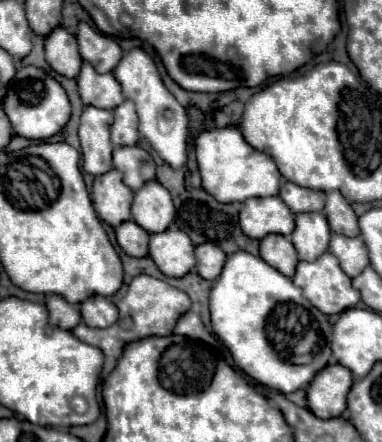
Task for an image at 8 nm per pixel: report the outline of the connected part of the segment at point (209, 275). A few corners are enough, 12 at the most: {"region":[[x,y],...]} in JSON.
{"region":[[196,247],[198,275],[214,281],[226,253],[220,247]]}

